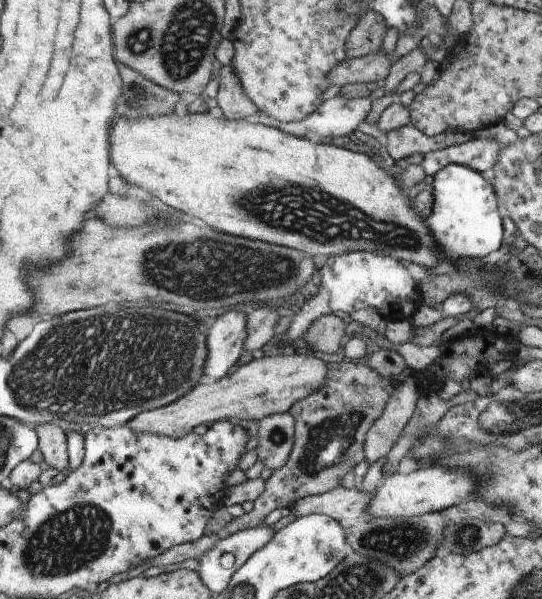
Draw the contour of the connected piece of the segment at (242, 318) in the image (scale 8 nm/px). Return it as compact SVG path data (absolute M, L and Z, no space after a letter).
M250 310L227 311L216 318L216 322L208 330L206 375L221 379L236 366L246 347Z

